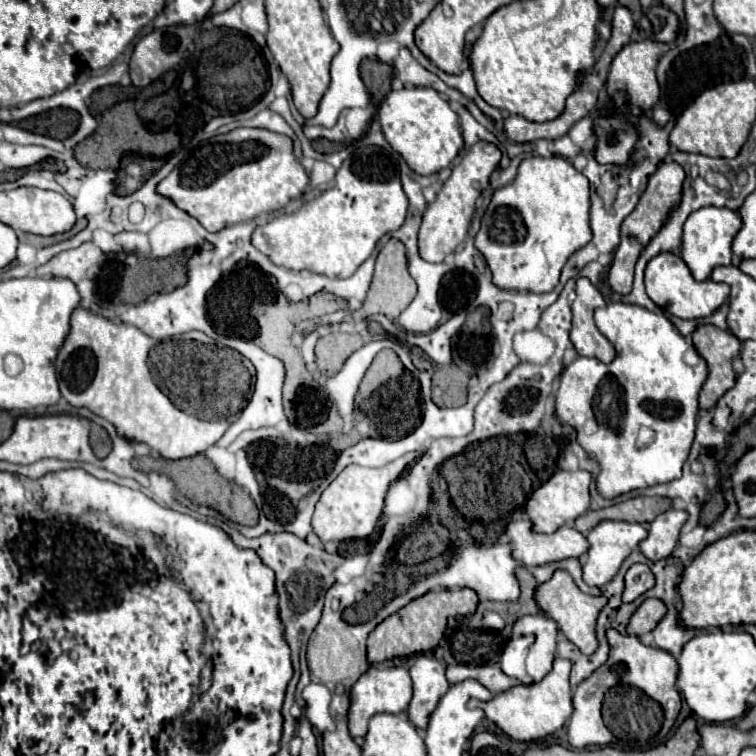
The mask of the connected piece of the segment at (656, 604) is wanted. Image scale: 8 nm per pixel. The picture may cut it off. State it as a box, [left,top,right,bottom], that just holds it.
[627,599,665,635]

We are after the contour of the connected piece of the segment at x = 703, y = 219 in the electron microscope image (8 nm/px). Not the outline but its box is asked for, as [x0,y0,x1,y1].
[681,207,741,281]

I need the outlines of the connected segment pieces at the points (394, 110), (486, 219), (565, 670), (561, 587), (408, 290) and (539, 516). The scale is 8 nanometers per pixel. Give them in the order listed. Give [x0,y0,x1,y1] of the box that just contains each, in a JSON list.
[[379,87,463,175],[475,157,591,293],[483,657,573,741],[535,571,607,655],[361,239,417,321],[525,469,591,533]]

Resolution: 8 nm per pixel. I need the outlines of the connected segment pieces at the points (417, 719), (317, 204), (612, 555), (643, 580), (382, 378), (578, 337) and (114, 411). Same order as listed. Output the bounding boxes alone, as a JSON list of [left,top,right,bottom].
[[407,650,449,731],[251,145,407,277],[583,521,647,587],[623,565,655,601],[357,349,405,405],[571,277,615,363],[57,307,229,461]]

